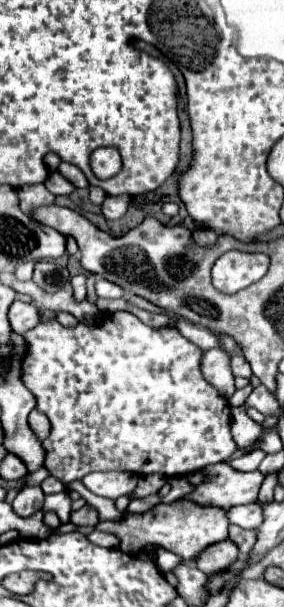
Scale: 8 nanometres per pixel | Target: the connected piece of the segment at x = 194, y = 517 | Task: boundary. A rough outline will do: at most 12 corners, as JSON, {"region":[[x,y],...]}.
{"region":[[192,500],[100,522],[120,550],[146,544],[194,560],[226,540],[224,508]]}

